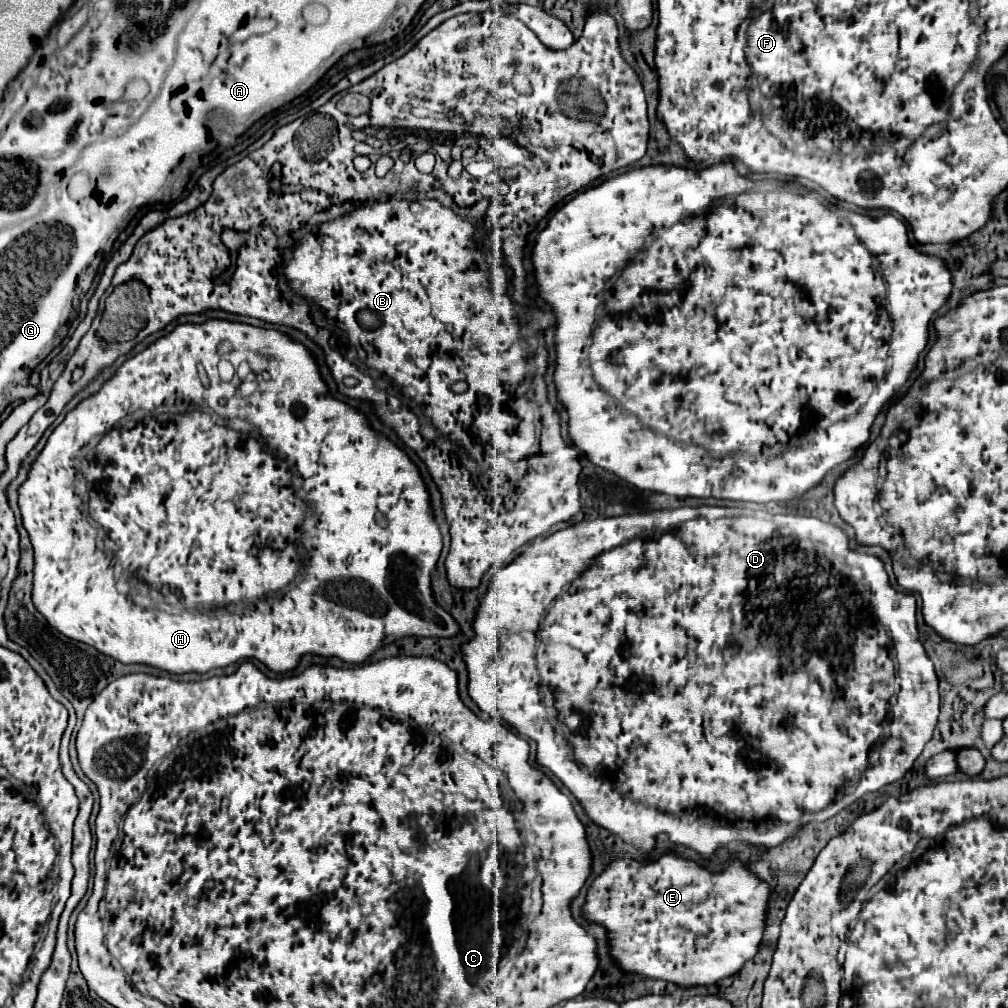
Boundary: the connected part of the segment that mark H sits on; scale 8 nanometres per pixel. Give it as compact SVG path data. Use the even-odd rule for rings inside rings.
M208 320L200 326L194 326L194 324L176 326L168 336L156 340L144 352L128 358L120 366L116 376L100 388L98 394L94 394L92 398L86 398L84 402L80 402L74 410L70 410L66 414L66 418L50 434L46 448L40 452L40 456L32 464L28 480L20 486L18 494L20 494L18 502L20 502L22 522L30 534L30 542L34 546L34 558L36 558L34 590L32 590L34 606L52 624L52 628L56 628L64 636L80 640L84 644L90 644L98 652L106 652L106 656L112 656L114 660L120 660L124 664L140 662L140 664L160 668L164 672L184 674L184 672L208 672L212 668L224 668L238 660L254 658L254 660L260 660L262 664L266 664L274 672L288 672L298 664L300 656L304 656L304 654L336 656L344 662L360 664L376 648L380 648L382 644L394 642L396 638L402 638L402 636L452 638L452 636L460 634L456 620L442 608L436 608L434 598L432 598L430 574L436 568L436 562L440 558L442 536L440 536L438 524L432 518L428 492L420 478L418 468L410 462L410 458L406 456L404 450L400 450L398 446L394 446L392 442L382 438L378 432L374 432L360 412L346 406L344 402L330 398L326 384L322 382L322 378L318 374L318 366L316 366L312 354L302 344L292 342L288 336L284 336L276 330L266 330L266 328L246 326L246 324L232 324L232 322L224 322L224 320ZM224 340L228 340L232 344L232 350L228 354L218 352L220 342L224 342ZM220 360L230 360L234 364L234 368L238 368L242 362L248 362L250 370L252 370L250 382L258 384L256 392L252 392L246 398L236 398L234 388L230 384L222 384L218 380L216 364ZM178 402L184 402L184 404L192 402L192 406L198 410L192 410L188 406L188 410L184 414L178 414L172 418L168 414L154 414L160 406L164 406L164 404L174 406ZM206 412L212 412L216 416L216 420L238 418L238 420L252 424L254 436L264 438L266 446L270 446L274 452L280 452L280 458L284 458L286 464L290 464L294 468L294 476L286 470L284 462L280 462L276 456L262 450L260 440L256 440L254 436L232 434L232 430L214 424L210 414L206 414ZM90 440L100 440L100 442L96 446L94 464L88 464L86 478L90 482L98 484L98 490L94 494L96 498L90 496L87 504L83 505L82 496L77 492L78 471L74 474L74 470L76 470L76 462L80 458L80 448L84 448ZM302 502L306 504L306 510L314 512L314 516L318 520L316 534L312 538L306 532L302 532L302 536L298 532L298 524L302 522L302 512L304 512ZM376 514L382 514L386 518L386 526L376 524ZM100 528L106 530L106 538L104 538L106 548L102 548L104 552L98 548ZM304 556L308 556L310 562L308 562L308 566L302 568L302 574L298 576L298 560L302 560L302 564L304 564ZM116 562L122 566L122 574L132 576L132 582L134 582L132 592L120 594L116 590L116 568L114 568Z

